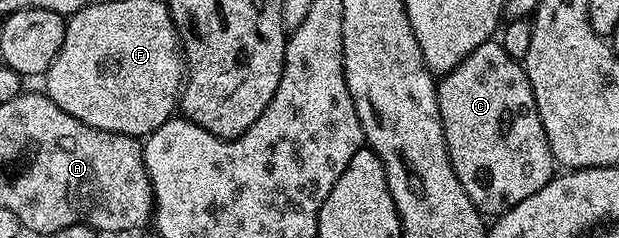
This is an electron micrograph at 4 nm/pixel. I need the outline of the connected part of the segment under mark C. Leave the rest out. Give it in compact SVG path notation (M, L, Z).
M501 41L480 44L480 48L456 64L449 74L441 75L437 87L440 120L456 180L460 180L464 192L468 192L483 215L503 214L510 207L520 204L520 200L528 200L532 192L540 192L544 184L556 177L556 163L548 148L548 136L544 136L544 124L540 124L540 112L532 96L532 84L526 75L525 65L519 59L508 56Z

